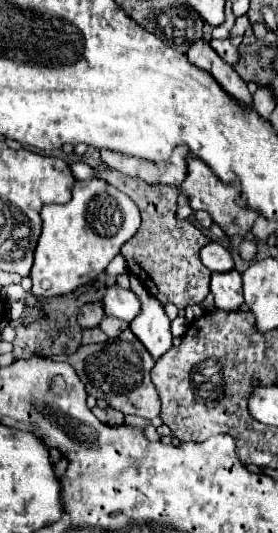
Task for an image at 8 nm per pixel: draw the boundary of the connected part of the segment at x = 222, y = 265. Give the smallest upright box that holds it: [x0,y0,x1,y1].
[201,242,233,272]

